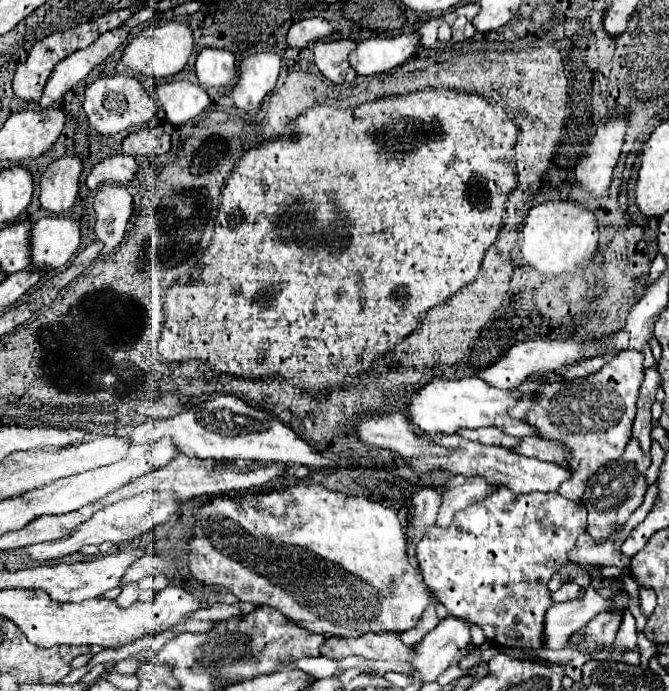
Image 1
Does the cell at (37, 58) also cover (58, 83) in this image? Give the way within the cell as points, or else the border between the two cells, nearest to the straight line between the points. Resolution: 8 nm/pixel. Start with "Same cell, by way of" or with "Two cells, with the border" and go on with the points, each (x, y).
Two cells, with the border (39, 102), (42, 91), (54, 67), (62, 59), (80, 49), (89, 47), (102, 33), (117, 29)

